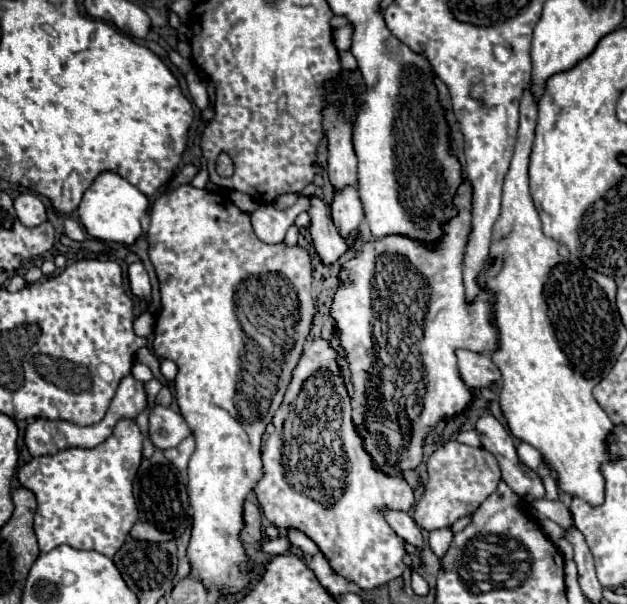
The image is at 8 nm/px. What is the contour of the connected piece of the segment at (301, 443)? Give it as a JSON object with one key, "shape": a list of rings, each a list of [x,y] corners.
{"shape":[[[308,339],[304,353],[296,369],[292,371],[292,381],[286,389],[284,401],[276,411],[272,425],[274,433],[268,435],[262,445],[264,477],[256,485],[258,503],[270,523],[278,529],[298,529],[306,533],[326,555],[330,565],[342,577],[354,581],[358,587],[380,587],[396,579],[404,571],[404,541],[386,523],[382,509],[404,509],[414,505],[414,495],[402,473],[388,475],[378,469],[374,459],[364,449],[364,439],[360,437],[352,421],[350,393],[346,389],[338,351],[324,341]]]}

